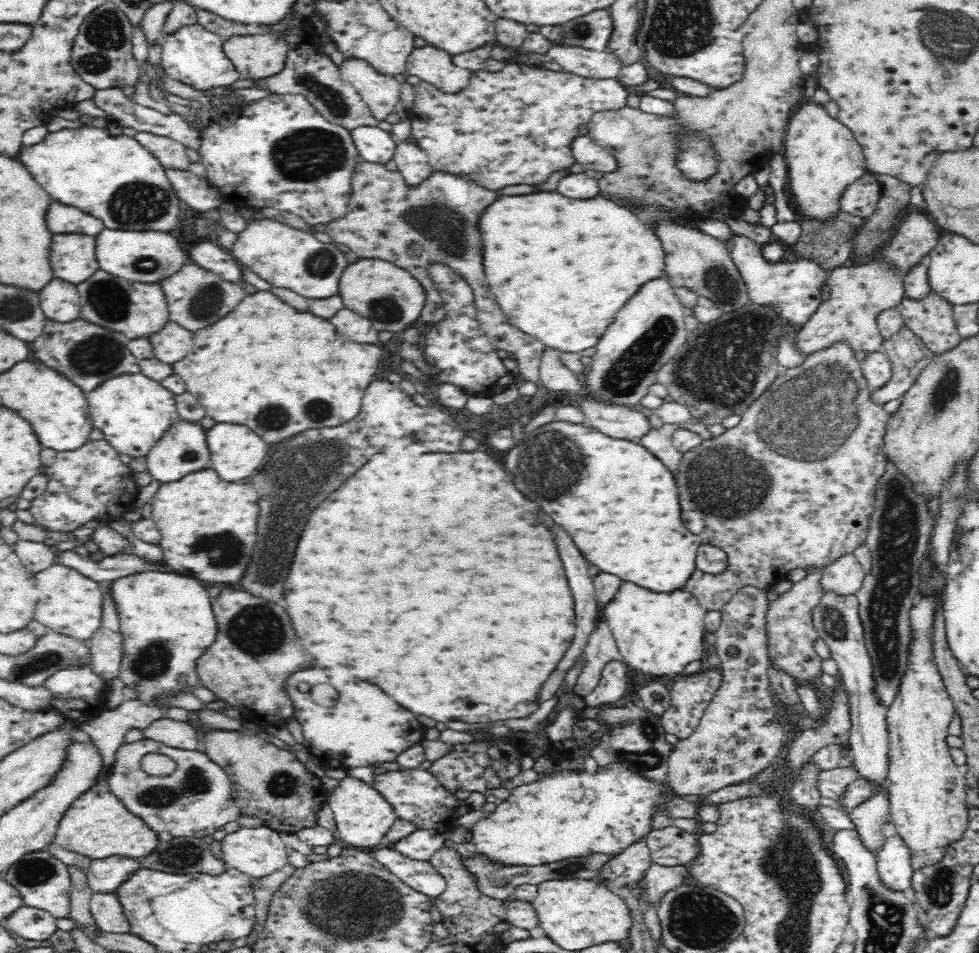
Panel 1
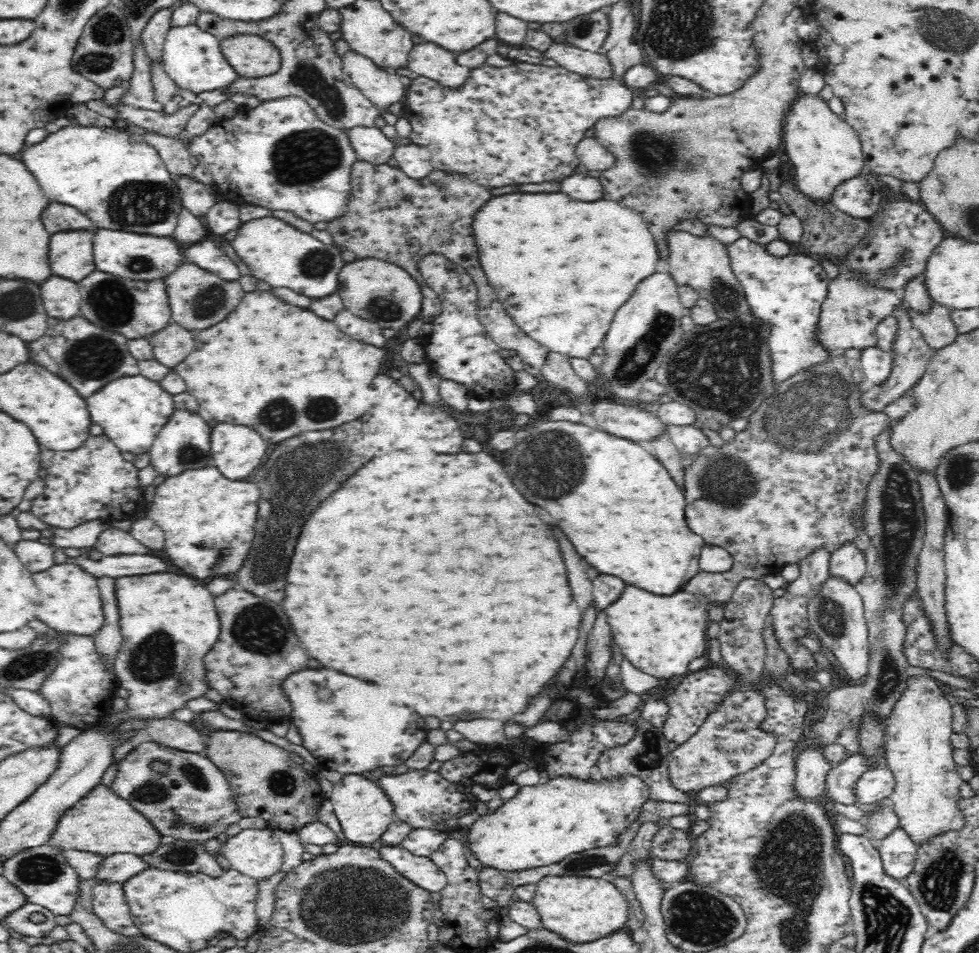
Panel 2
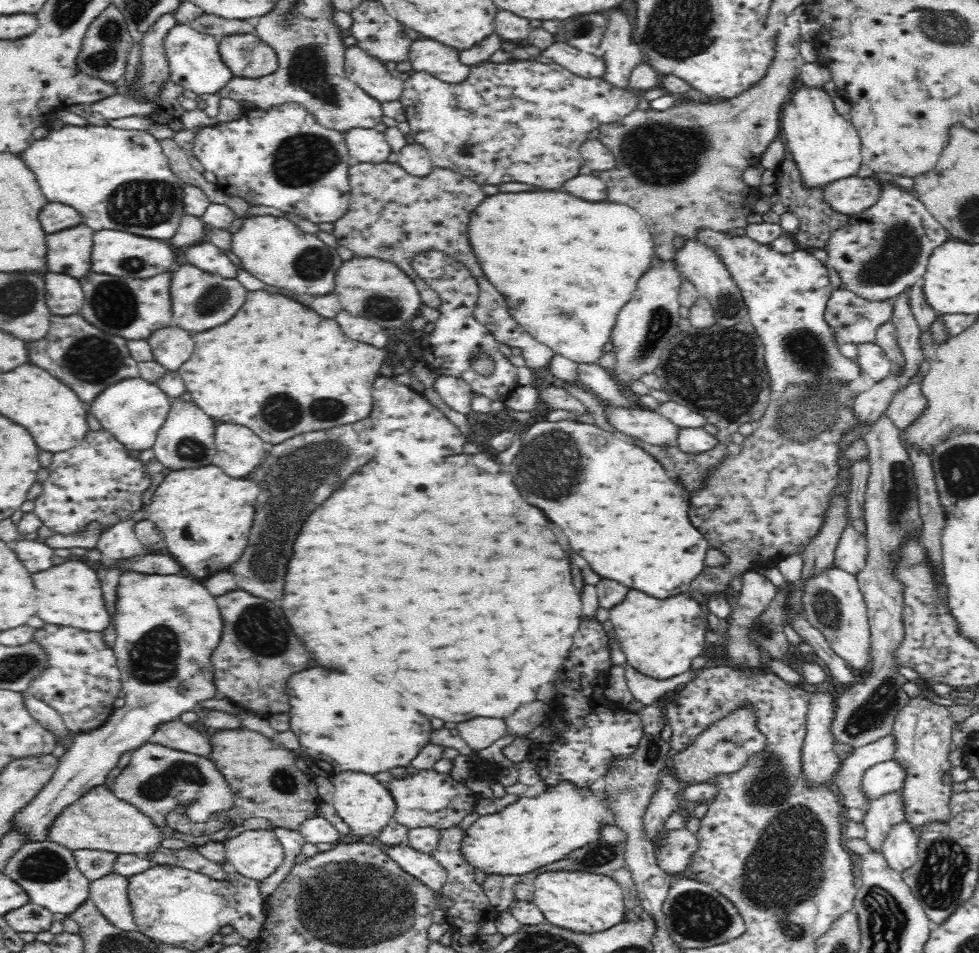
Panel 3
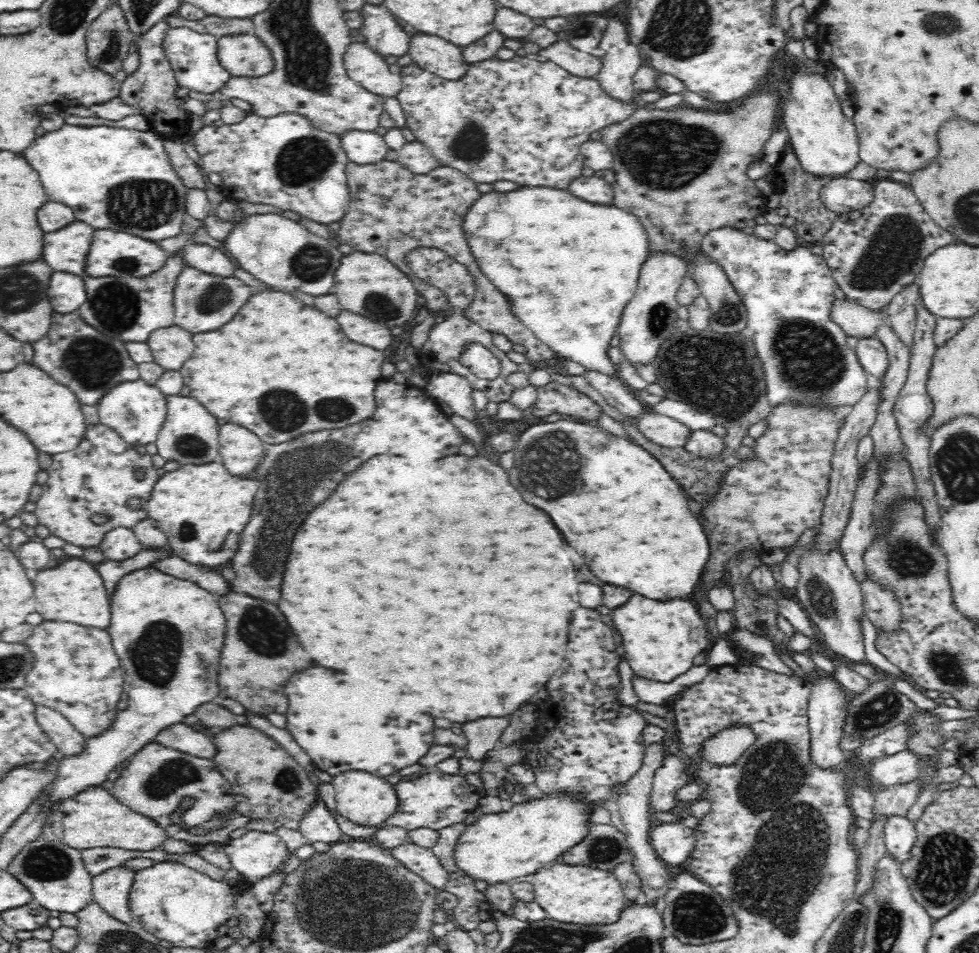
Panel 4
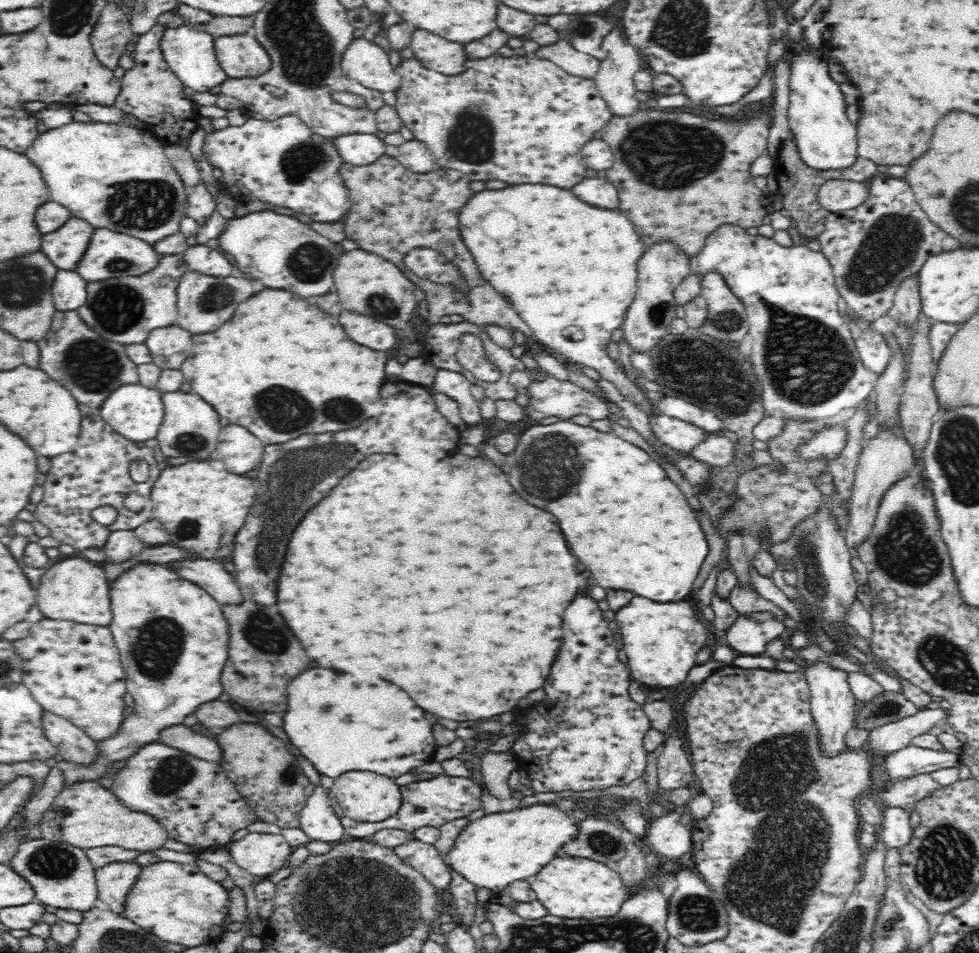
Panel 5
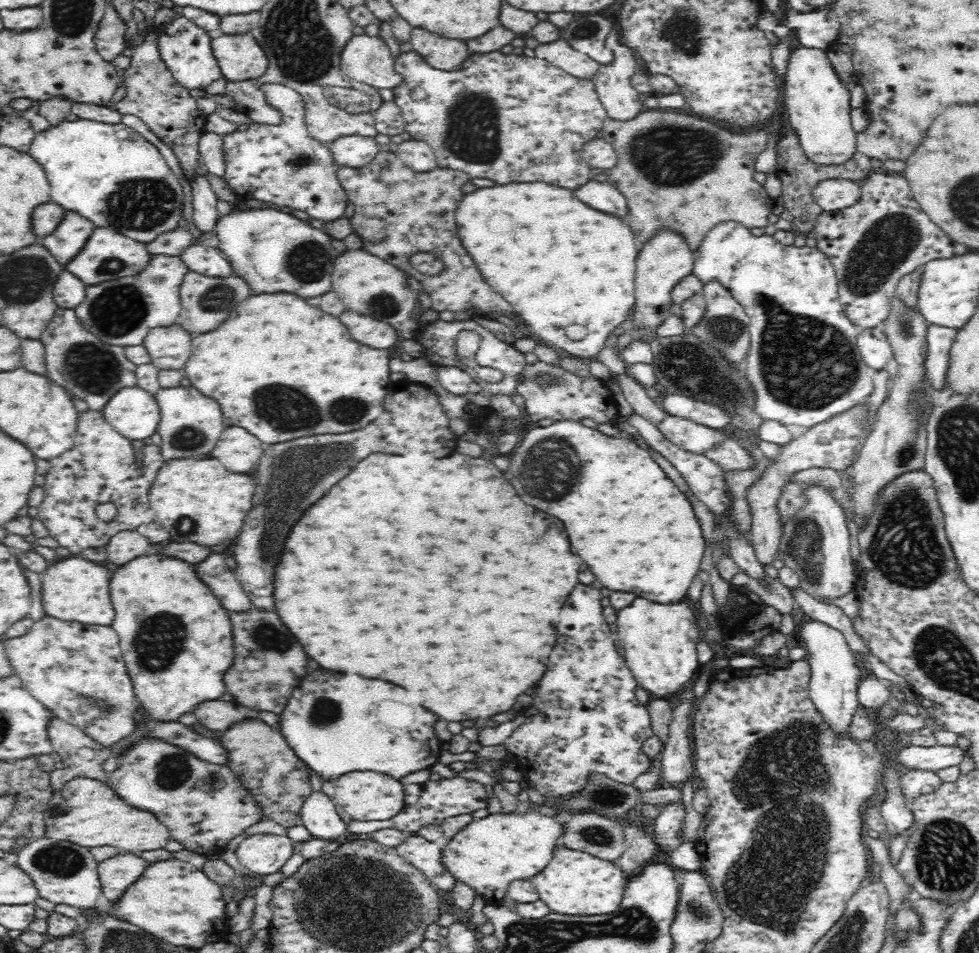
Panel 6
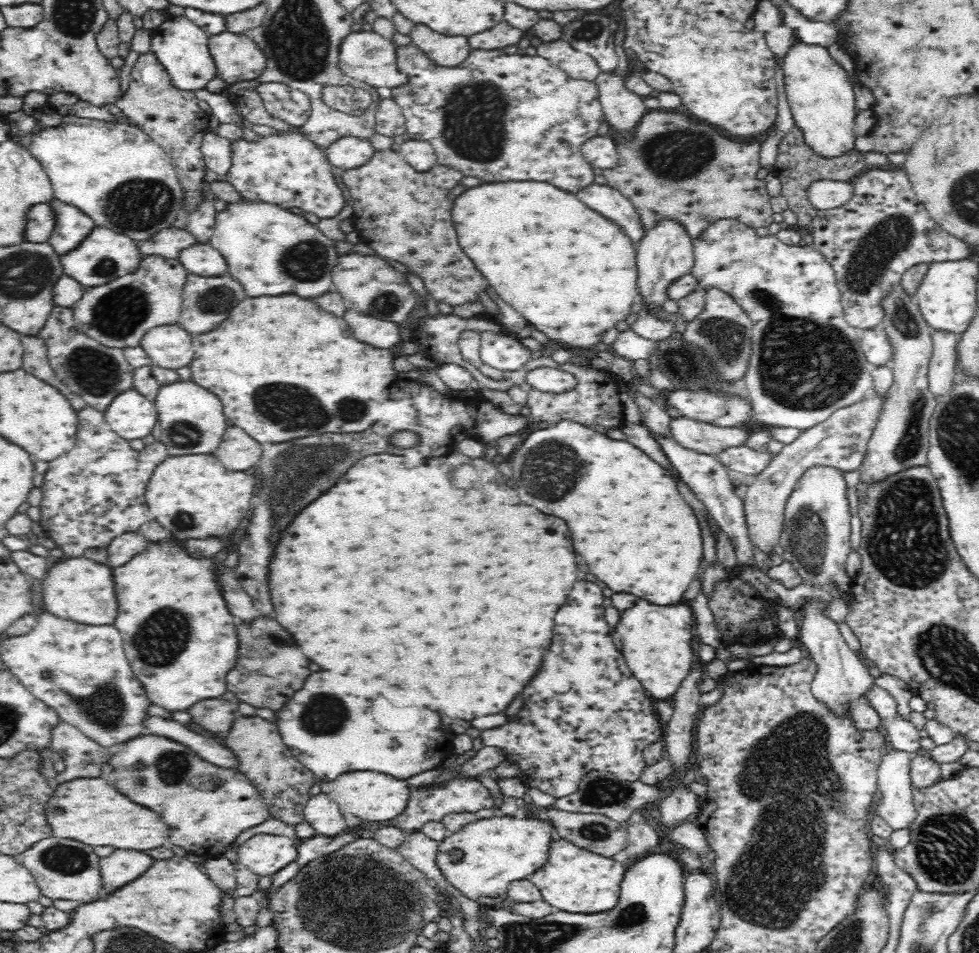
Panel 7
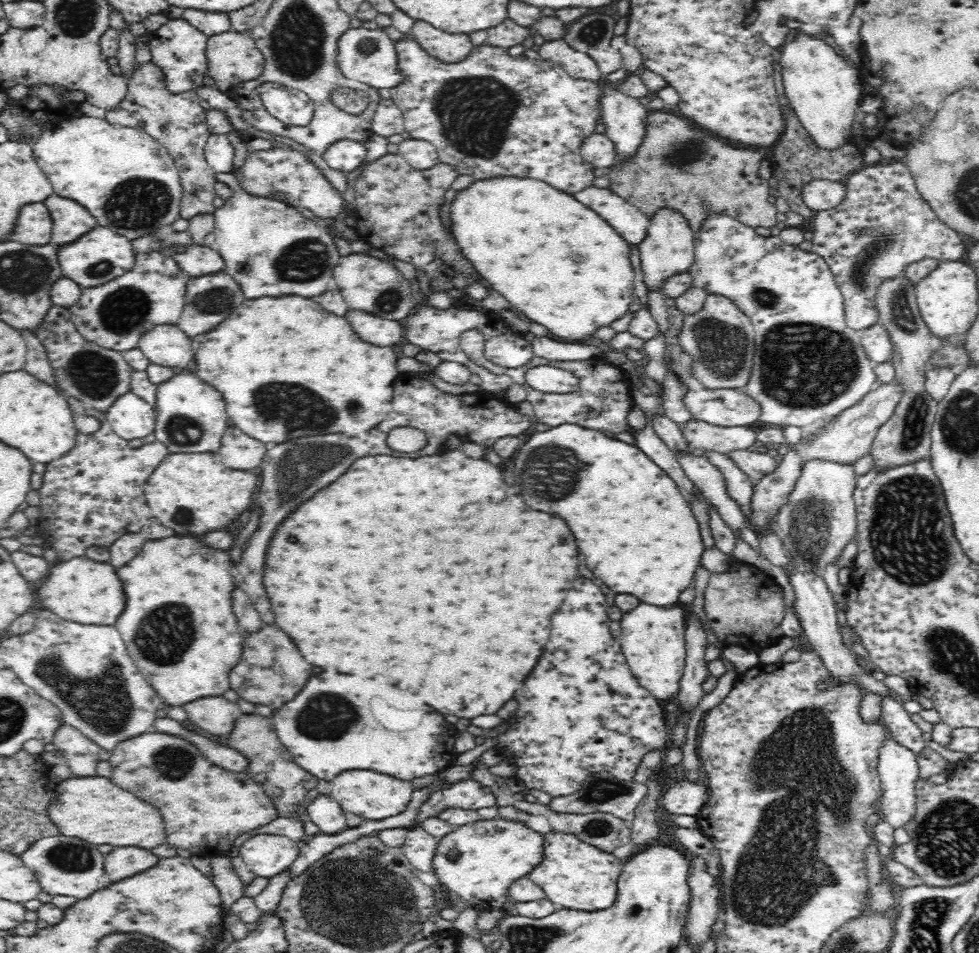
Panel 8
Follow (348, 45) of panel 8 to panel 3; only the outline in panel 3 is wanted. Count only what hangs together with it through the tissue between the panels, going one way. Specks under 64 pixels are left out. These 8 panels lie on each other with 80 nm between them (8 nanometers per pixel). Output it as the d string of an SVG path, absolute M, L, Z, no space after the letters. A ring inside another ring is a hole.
M357 45L348 46L344 53L344 71L348 80L358 85L368 96L378 102L399 100L404 90L404 82L394 79L389 65L378 62Z

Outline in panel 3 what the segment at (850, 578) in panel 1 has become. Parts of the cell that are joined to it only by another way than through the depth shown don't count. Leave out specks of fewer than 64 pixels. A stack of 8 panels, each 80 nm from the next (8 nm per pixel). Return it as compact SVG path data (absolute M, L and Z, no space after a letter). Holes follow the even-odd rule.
M847 525L838 539L833 568L857 577L866 566L867 554L866 535L858 532L852 525Z

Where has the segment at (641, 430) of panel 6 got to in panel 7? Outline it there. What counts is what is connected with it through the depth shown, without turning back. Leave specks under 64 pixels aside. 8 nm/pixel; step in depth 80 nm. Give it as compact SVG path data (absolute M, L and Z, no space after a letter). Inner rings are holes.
M650 430L652 439L656 441L664 457L669 460L669 464L678 472L678 477L692 491L700 502L703 502L707 514L719 525L729 543L734 547L737 563L740 566L758 568L756 556L754 555L754 543L750 540L745 519L745 508L742 495L735 491L731 482L731 475L727 468L714 456L710 454L698 454L677 444L672 438L665 438Z

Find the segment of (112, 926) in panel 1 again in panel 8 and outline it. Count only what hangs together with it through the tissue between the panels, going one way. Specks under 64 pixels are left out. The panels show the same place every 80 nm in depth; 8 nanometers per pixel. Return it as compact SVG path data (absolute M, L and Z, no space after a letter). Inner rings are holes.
M135 846L115 847L110 854L103 856L103 867L109 885L132 878L146 872L159 861L148 849Z

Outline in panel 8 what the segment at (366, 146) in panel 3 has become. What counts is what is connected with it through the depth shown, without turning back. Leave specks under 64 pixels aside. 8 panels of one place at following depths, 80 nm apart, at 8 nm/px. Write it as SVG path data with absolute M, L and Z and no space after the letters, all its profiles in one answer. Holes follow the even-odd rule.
M342 139L331 144L322 156L330 168L348 173L362 166L368 158L368 150L363 141Z

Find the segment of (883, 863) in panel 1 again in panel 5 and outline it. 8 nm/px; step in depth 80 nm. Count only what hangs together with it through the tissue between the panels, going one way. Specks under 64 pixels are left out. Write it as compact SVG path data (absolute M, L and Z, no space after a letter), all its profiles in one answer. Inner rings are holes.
M899 808L883 810L883 819L879 828L879 835L886 846L902 850L912 840L913 830L910 825L910 812Z

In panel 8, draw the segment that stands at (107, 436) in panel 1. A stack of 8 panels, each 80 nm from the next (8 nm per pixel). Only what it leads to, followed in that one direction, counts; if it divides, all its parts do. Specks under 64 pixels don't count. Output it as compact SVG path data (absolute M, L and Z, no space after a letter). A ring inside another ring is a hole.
M132 391L119 396L105 412L110 429L128 442L155 433L155 405L146 402Z

